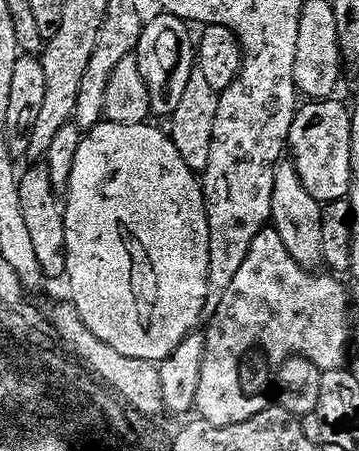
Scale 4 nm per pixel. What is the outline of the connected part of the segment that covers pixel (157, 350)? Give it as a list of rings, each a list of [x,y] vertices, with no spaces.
[[[102,120],[81,137],[78,152],[74,152],[74,168],[70,170],[68,189],[62,198],[64,231],[66,232],[64,274],[66,279],[68,278],[69,288],[72,289],[72,295],[70,295],[72,305],[76,307],[78,316],[82,316],[86,328],[90,328],[90,332],[94,332],[98,340],[106,340],[106,344],[110,344],[126,356],[138,356],[142,360],[159,364],[178,348],[183,338],[199,327],[196,325],[200,322],[200,313],[208,306],[210,228],[201,179],[188,167],[186,160],[178,156],[178,148],[174,148],[171,137],[165,131],[163,134],[158,127],[148,125],[147,121],[126,124]]]

